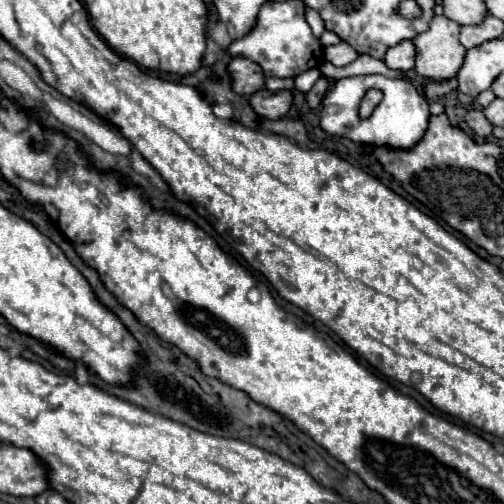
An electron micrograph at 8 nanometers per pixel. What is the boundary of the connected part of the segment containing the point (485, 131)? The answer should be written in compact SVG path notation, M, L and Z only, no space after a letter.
M474 108L474 110L468 110L468 114L464 116L464 120L468 122L468 126L478 134L478 136L490 136L492 134L492 124L486 120L486 116L482 114L482 110Z

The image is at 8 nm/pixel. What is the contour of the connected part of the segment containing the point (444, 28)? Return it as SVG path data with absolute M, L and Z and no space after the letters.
M434 16L426 32L420 32L412 42L416 46L414 70L428 80L450 80L464 62L466 48L458 42L460 24L446 16Z

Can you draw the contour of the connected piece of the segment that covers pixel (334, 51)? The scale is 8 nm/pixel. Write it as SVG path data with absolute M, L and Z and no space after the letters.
M340 42L336 46L326 46L324 48L324 58L328 62L332 62L334 66L346 66L346 64L354 62L356 56L358 56L358 52L346 42Z

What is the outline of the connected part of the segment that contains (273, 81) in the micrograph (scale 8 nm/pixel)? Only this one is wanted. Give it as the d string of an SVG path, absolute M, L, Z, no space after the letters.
M266 78L266 84L264 84L264 88L268 88L270 92L282 90L282 88L288 88L288 90L292 90L292 88L294 88L294 80L292 80L292 78Z

